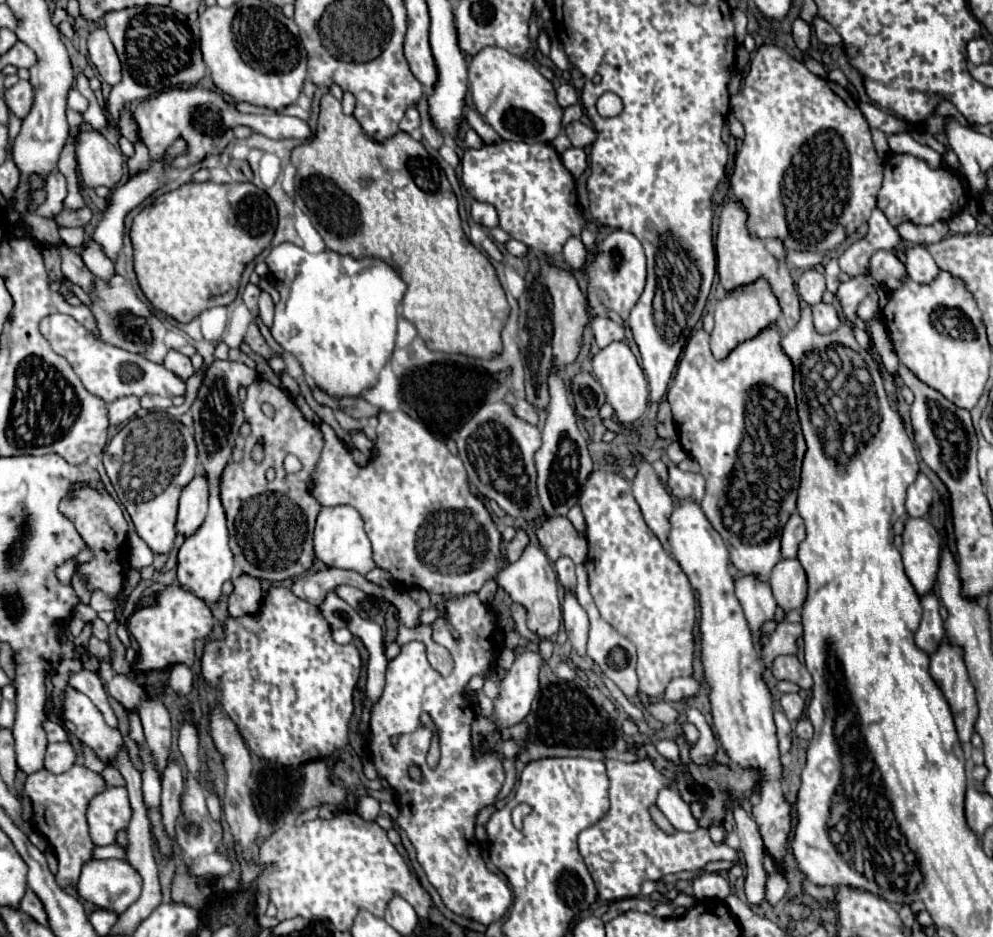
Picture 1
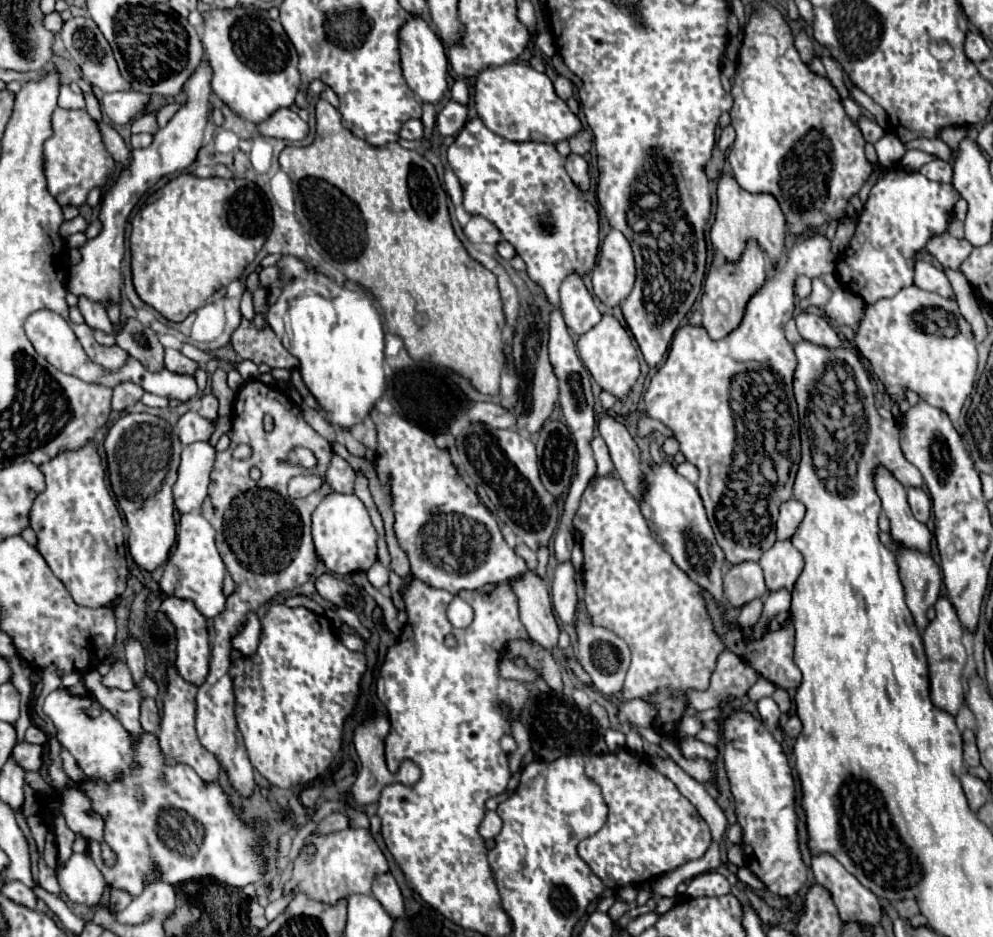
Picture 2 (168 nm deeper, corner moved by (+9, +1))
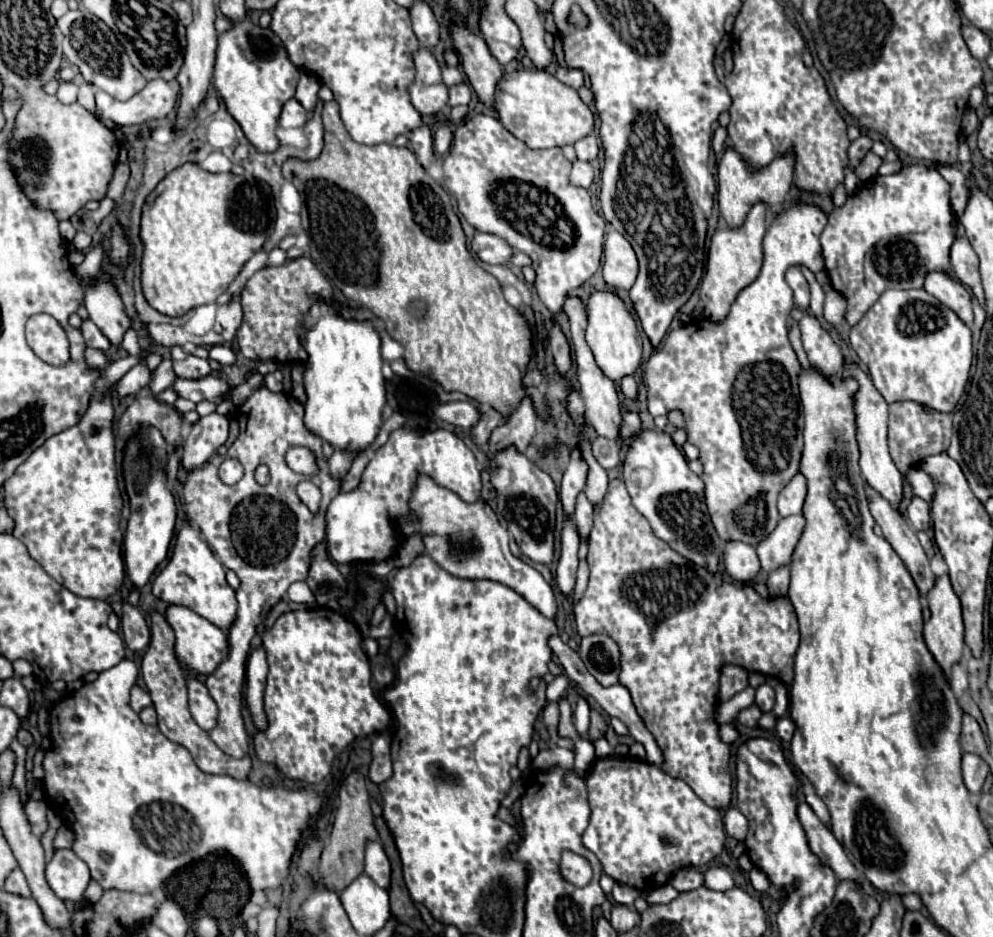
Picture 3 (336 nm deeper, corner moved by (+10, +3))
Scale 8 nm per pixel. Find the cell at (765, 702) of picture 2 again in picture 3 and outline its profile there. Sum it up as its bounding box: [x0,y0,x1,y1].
[756,684,774,712]

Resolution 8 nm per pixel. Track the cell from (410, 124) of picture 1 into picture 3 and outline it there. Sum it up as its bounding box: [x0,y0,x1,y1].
[410,124,436,170]

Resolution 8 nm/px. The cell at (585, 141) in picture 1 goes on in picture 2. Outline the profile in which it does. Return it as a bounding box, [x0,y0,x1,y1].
[569,130,593,156]

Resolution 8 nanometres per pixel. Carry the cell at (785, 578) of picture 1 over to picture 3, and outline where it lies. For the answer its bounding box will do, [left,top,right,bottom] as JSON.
[756,514,806,572]

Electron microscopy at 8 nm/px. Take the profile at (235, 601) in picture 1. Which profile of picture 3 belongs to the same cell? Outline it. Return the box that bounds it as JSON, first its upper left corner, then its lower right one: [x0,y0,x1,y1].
[246,648,266,730]

